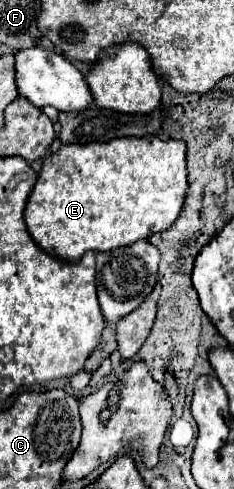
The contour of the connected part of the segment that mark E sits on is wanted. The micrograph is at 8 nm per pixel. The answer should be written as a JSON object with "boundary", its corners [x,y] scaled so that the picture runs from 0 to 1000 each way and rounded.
{"boundary":[[[671,276],[628,280],[526,280],[449,292],[372,297],[261,297],[244,313],[192,321],[158,374],[115,407],[107,456],[141,493],[209,521],[269,534],[329,534],[380,509],[474,513],[500,505],[560,501],[645,476],[705,472],[774,436],[774,415],[799,395],[799,333],[791,333],[791,288],[722,284],[697,288]]]}

